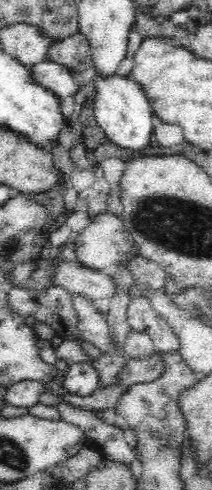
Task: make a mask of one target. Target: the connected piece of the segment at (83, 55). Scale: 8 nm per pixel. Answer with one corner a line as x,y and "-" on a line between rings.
80,33
58,41
54,40
50,45
47,58
68,67
75,76
86,71
93,64
88,38

